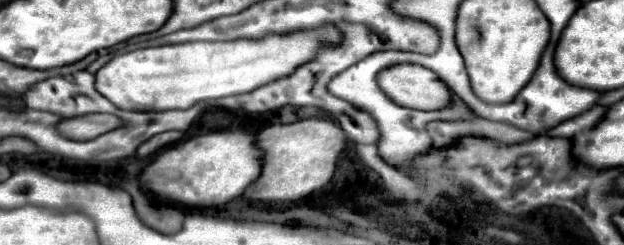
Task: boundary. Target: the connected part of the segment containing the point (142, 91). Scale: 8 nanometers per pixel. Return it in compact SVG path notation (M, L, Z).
M333 28L319 32L293 32L287 36L267 36L261 40L231 42L189 42L139 48L107 62L95 80L95 88L121 110L159 112L189 108L201 100L215 100L233 94L251 92L271 80L289 76L299 64L309 62L321 44L335 44L341 34Z

